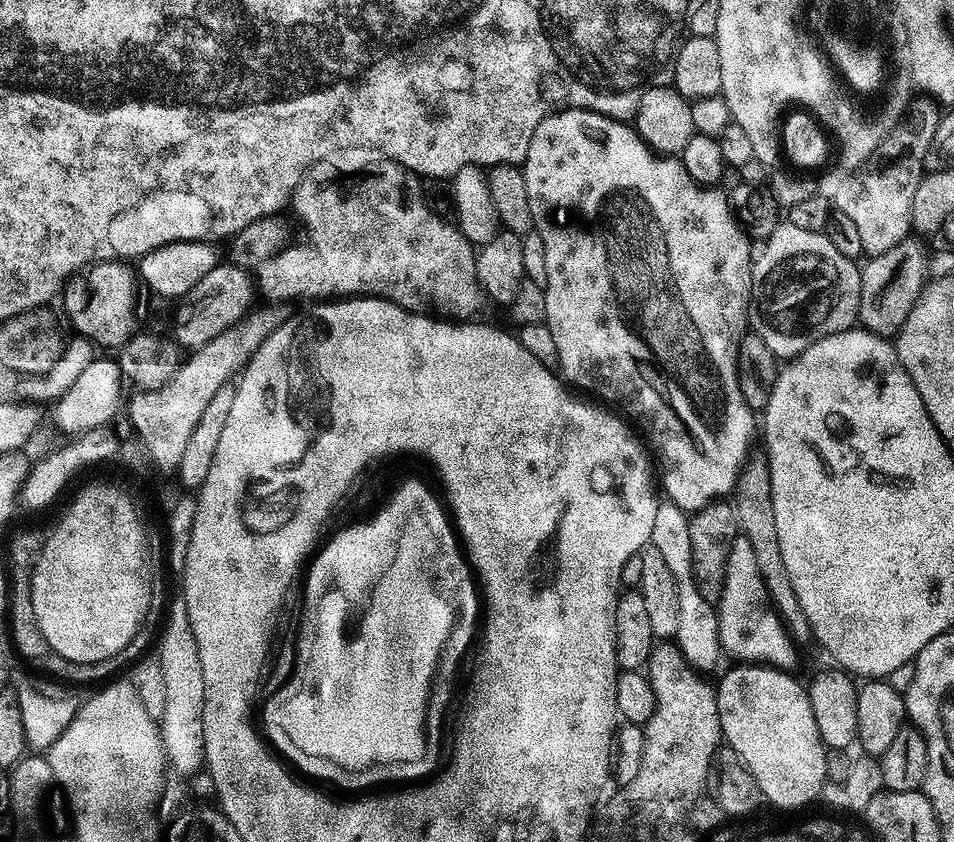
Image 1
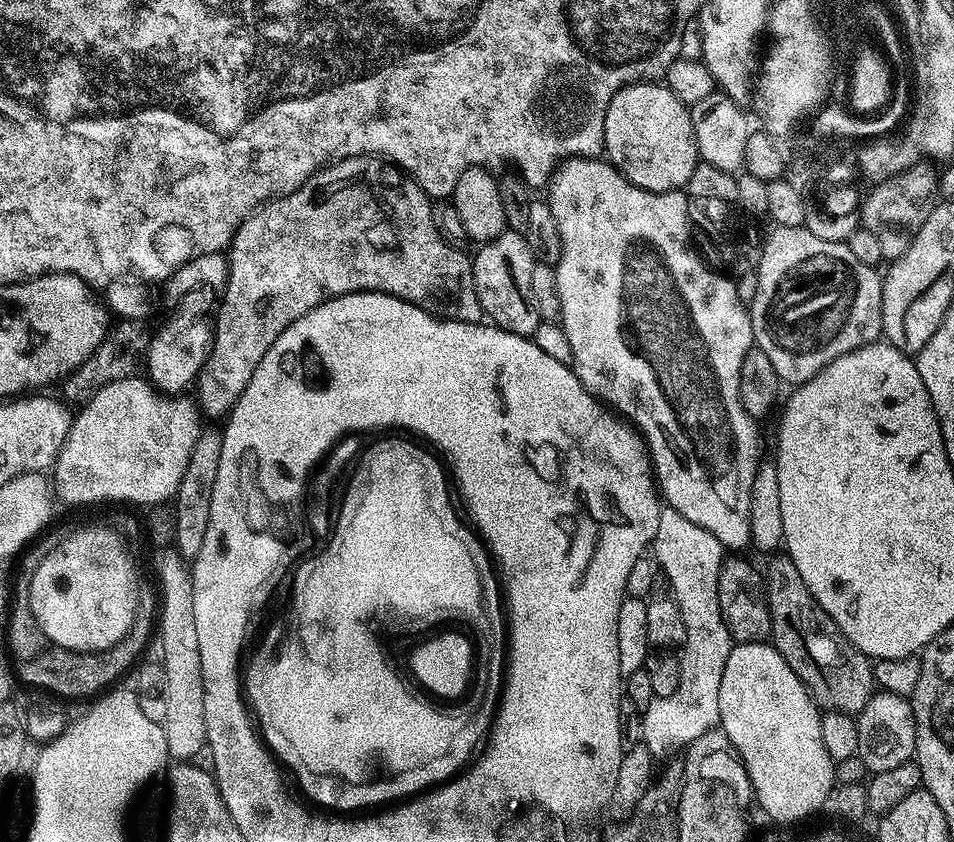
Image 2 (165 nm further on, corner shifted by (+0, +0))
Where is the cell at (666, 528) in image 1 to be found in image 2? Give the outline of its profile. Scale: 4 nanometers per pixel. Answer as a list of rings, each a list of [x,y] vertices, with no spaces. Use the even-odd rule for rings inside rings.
[[[664,506],[660,509],[658,530],[653,538],[651,551],[658,565],[659,571],[668,579],[670,595],[676,600],[678,610],[681,611],[682,621],[685,622],[686,640],[679,653],[682,666],[682,678],[669,696],[656,696],[650,706],[642,709],[640,717],[640,734],[642,742],[649,748],[653,758],[660,758],[671,748],[683,749],[702,738],[707,732],[713,731],[719,725],[720,711],[718,710],[718,690],[722,690],[722,670],[726,670],[726,658],[730,658],[730,650],[734,646],[732,636],[726,630],[726,622],[722,618],[722,610],[718,606],[718,570],[726,558],[723,544],[710,534],[710,530],[702,530],[702,526],[694,526],[690,518],[682,518],[678,510]]]

